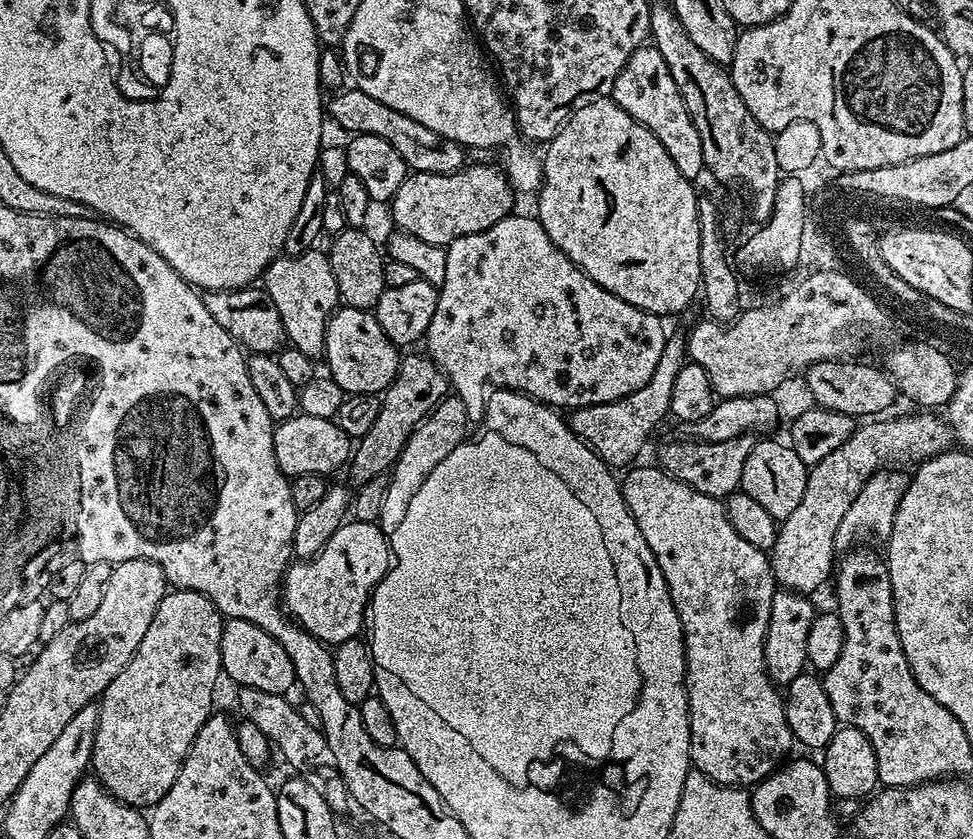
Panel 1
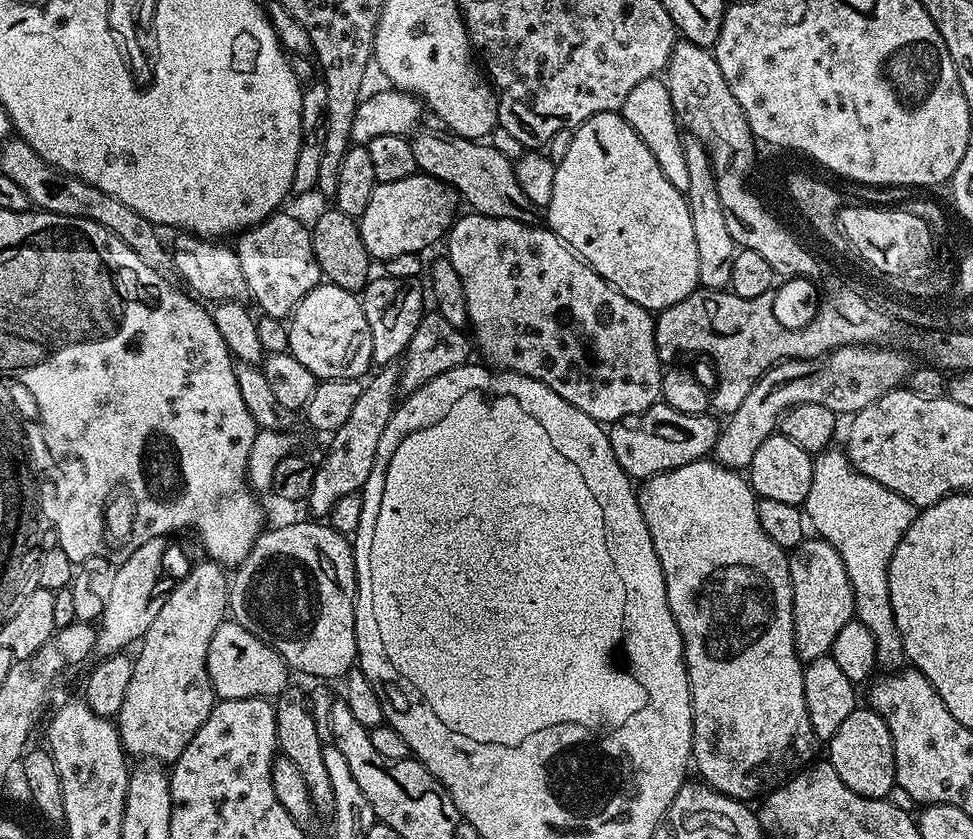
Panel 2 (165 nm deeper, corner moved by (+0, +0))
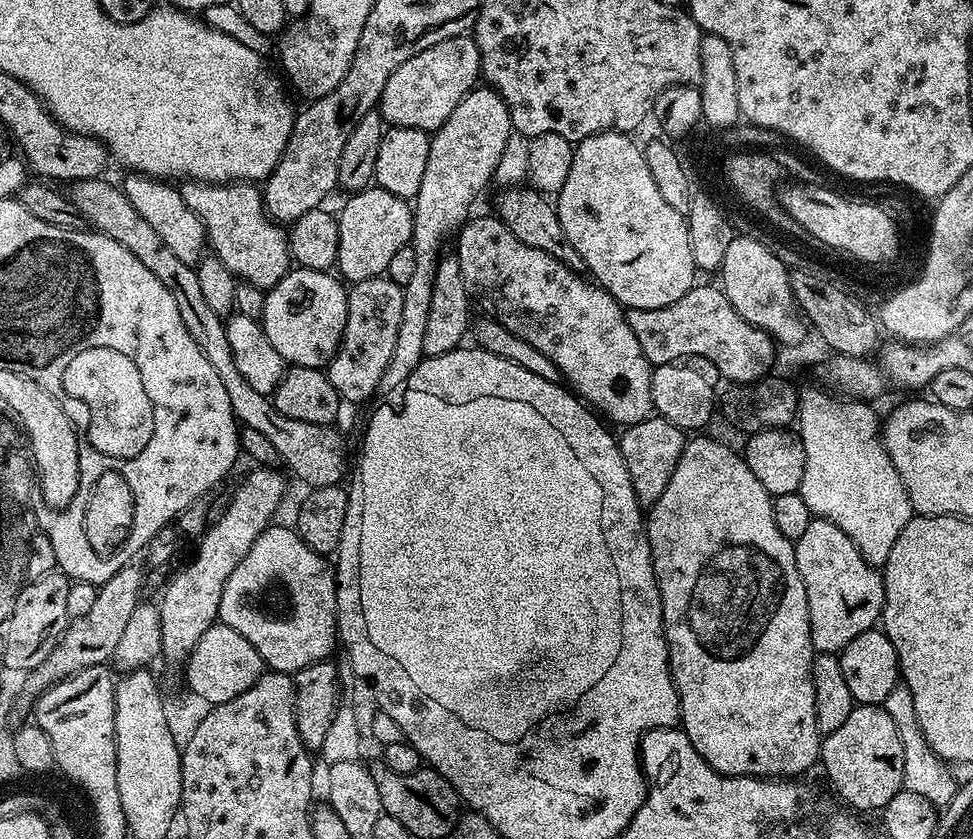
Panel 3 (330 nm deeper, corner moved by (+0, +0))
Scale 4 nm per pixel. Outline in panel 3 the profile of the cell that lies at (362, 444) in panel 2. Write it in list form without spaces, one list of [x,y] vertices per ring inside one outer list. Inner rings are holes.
[[[476,86],[466,93],[454,112],[446,118],[439,129],[430,136],[430,158],[426,158],[426,170],[422,174],[422,186],[418,186],[418,194],[412,204],[412,238],[410,246],[414,250],[414,258],[418,258],[418,267],[410,282],[403,285],[402,323],[398,325],[398,339],[394,345],[394,354],[390,354],[390,363],[386,366],[386,374],[382,374],[380,392],[395,393],[408,383],[410,374],[424,361],[422,341],[426,335],[426,325],[430,318],[430,294],[434,294],[434,274],[436,263],[445,251],[444,239],[448,235],[459,233],[473,211],[472,203],[484,192],[484,187],[493,183],[498,166],[498,158],[502,158],[502,150],[506,150],[506,142],[514,135],[510,110],[506,102],[492,88]]]

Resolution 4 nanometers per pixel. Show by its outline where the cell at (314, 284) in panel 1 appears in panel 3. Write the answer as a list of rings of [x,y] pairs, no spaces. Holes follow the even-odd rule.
[[[185,179],[179,185],[179,189],[182,198],[186,198],[186,206],[190,206],[190,210],[194,210],[200,215],[200,220],[204,224],[204,234],[211,251],[243,283],[253,284],[267,290],[274,287],[290,271],[293,258],[288,246],[288,232],[264,211],[264,198],[261,189],[255,183],[210,184]]]

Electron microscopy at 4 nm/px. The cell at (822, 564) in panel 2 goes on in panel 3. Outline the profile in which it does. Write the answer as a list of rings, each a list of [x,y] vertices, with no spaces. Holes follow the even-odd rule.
[[[814,518],[802,538],[794,541],[798,574],[806,586],[810,610],[810,638],[817,653],[839,654],[858,634],[873,631],[884,611],[884,578],[862,558],[858,546],[834,526]]]

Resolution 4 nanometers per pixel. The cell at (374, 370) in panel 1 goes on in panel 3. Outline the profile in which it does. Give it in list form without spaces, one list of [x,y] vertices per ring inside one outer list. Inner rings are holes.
[[[296,266],[288,271],[274,287],[267,289],[264,297],[262,327],[266,338],[270,338],[270,346],[274,346],[274,350],[278,350],[278,354],[282,354],[282,358],[289,365],[297,368],[323,369],[332,361],[342,342],[348,313],[348,288],[332,275],[331,271],[319,272]]]

